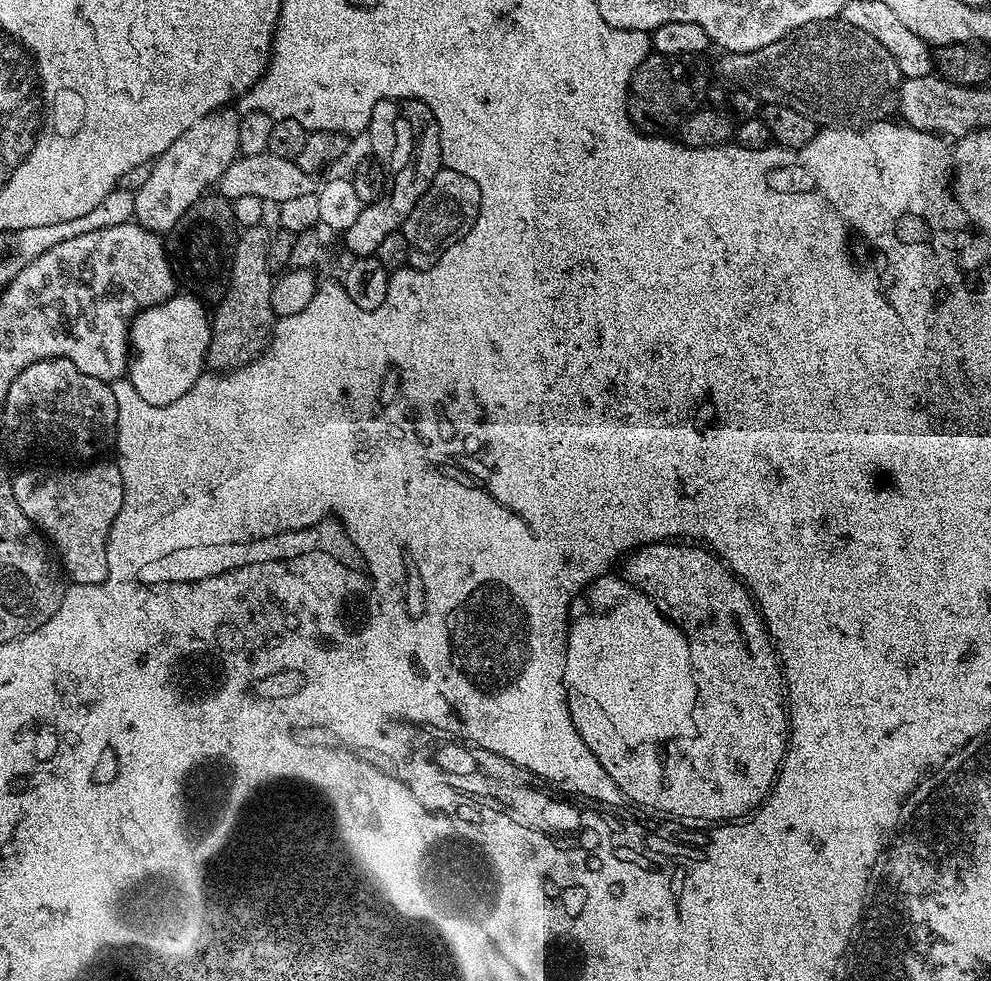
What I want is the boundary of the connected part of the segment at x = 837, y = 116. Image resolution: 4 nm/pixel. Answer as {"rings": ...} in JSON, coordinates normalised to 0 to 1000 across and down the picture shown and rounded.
{"rings":[[[851,18],[822,20],[819,24],[814,24],[805,31],[801,31],[798,37],[790,37],[785,43],[777,43],[777,47],[769,47],[769,51],[761,51],[760,53],[731,53],[728,58],[728,61],[723,65],[723,69],[731,76],[728,78],[734,85],[754,90],[756,94],[760,94],[771,106],[798,106],[801,112],[805,112],[805,116],[813,116],[813,120],[820,122],[828,131],[875,130],[878,126],[895,123],[899,119],[896,117],[899,114],[901,117],[906,110],[908,88],[910,85],[910,78],[906,71],[906,63],[902,63],[898,51],[894,51],[894,47],[890,47],[890,43],[878,39],[878,35],[874,35],[874,31],[866,31],[866,27],[858,27]]]}

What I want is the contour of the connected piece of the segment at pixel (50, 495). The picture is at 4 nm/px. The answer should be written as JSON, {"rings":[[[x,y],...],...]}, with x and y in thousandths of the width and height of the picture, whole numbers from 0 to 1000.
{"rings":[[[93,473],[90,477],[73,477],[70,481],[24,481],[12,489],[12,498],[14,512],[22,516],[22,524],[26,524],[26,528],[30,528],[30,532],[47,547],[64,582],[76,594],[101,595],[109,588],[109,545],[115,536],[115,528],[119,528],[119,520],[123,520],[125,503],[123,483],[118,473]]]}

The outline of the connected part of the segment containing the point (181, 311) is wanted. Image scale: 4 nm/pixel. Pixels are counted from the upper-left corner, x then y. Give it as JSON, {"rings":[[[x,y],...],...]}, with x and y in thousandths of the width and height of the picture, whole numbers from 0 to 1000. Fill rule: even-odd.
{"rings":[[[175,300],[171,306],[154,310],[138,318],[133,324],[132,367],[127,383],[132,387],[137,401],[147,410],[151,410],[151,414],[168,414],[172,410],[180,410],[180,406],[184,406],[184,402],[191,400],[208,379],[210,354],[214,348],[214,327],[211,315],[209,318],[208,315],[202,314],[201,305],[193,306],[190,302],[182,301]]]}

